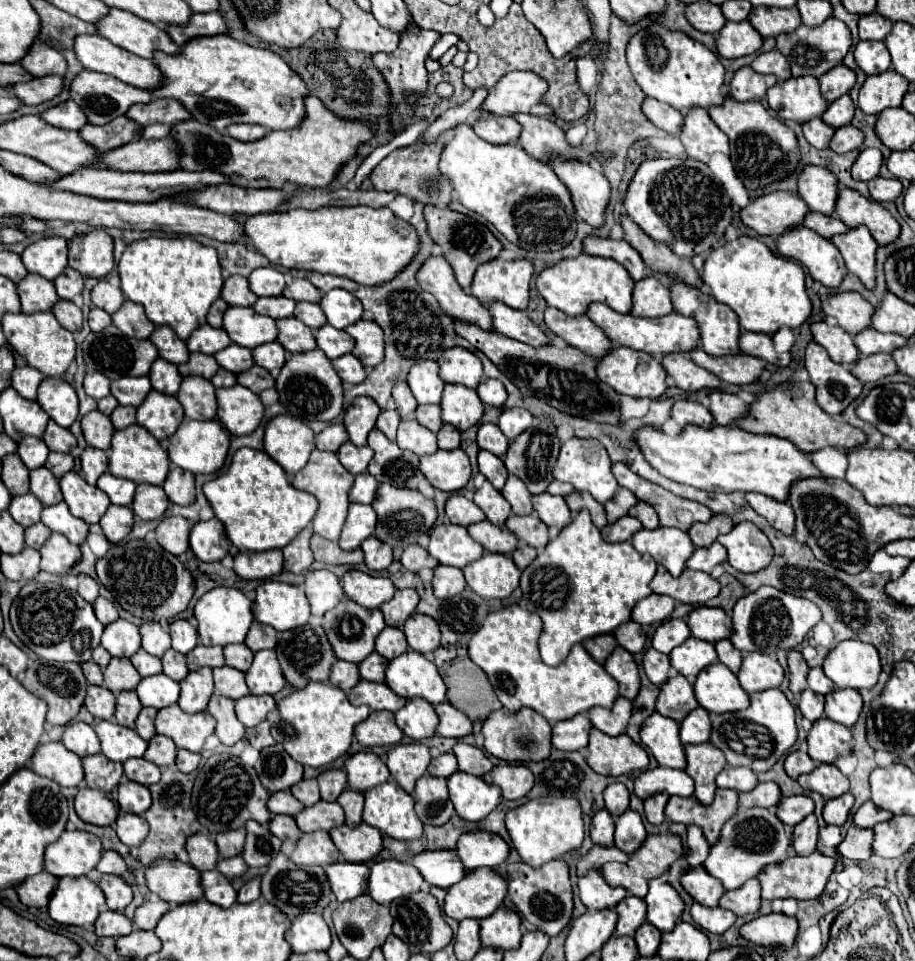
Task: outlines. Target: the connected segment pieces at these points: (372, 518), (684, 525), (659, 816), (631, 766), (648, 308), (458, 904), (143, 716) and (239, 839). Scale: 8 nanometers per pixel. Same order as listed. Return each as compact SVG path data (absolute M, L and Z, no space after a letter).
M350 503L346 523L340 533L338 545L346 551L356 549L366 537L374 535L376 527L376 513L370 505L360 505L360 503Z
M612 463L612 473L620 487L630 489L640 501L646 501L656 509L662 527L676 527L676 529L688 531L688 527L692 527L694 523L698 521L704 523L712 517L708 507L696 501L688 501L684 497L672 495L664 487L632 473L624 463Z
M658 793L658 795L652 795L644 801L644 813L646 813L646 819L654 825L660 825L664 821L664 807L666 807L666 801L668 801L670 795L664 795L664 793Z
M592 729L586 763L600 775L618 777L630 771L646 769L648 753L626 733L610 737L598 729Z
M648 275L636 283L632 301L632 315L636 317L654 319L670 315L674 311L668 283L664 279L656 279L656 275Z
M478 867L454 883L444 899L444 913L456 921L464 917L484 919L492 915L508 893L506 881L490 867Z
M146 707L146 709L142 709L140 711L140 715L138 715L138 719L136 719L136 733L142 737L142 739L152 739L154 735L156 735L156 731L154 731L154 717L156 717L156 709L152 709L152 707Z
M244 827L242 829L234 829L234 831L218 833L216 835L216 845L218 845L218 853L220 853L222 859L240 855L240 851L244 847Z

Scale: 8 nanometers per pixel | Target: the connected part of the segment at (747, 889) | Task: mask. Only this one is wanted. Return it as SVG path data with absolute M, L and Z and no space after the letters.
M748 879L740 889L726 891L718 903L722 909L734 915L748 915L760 909L760 883L758 879Z

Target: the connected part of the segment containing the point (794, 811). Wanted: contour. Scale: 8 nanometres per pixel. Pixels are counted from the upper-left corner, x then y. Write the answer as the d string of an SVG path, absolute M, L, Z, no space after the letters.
M792 795L792 797L782 797L780 803L776 805L776 815L782 823L786 825L796 825L800 823L806 815L814 811L814 801L808 795Z

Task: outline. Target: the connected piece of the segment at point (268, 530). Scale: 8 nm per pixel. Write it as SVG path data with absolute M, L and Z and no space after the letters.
M240 449L234 453L226 473L202 487L218 521L224 523L228 539L240 551L268 551L288 545L302 527L308 527L318 511L314 495L298 491L286 479L284 469L264 451Z

